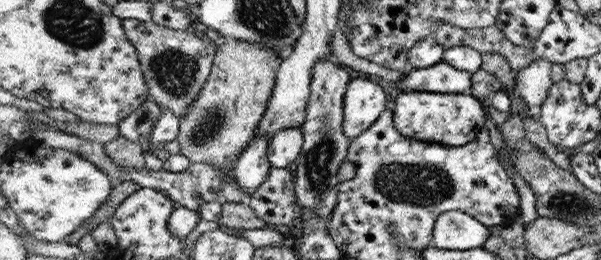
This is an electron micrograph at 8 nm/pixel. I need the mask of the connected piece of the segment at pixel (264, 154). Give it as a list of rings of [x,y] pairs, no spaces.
[[[257,135],[254,140],[240,154],[239,160],[233,168],[233,177],[250,195],[255,193],[257,187],[267,180],[272,167],[269,150],[267,150],[267,146],[270,145],[269,135]]]

